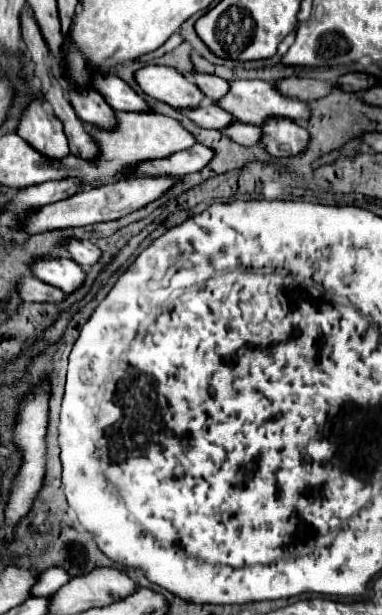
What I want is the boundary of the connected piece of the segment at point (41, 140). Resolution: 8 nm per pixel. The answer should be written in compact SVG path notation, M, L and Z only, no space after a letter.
M31 99L23 109L17 135L51 159L59 159L69 153L63 123L51 113L51 109L47 109L41 99Z

